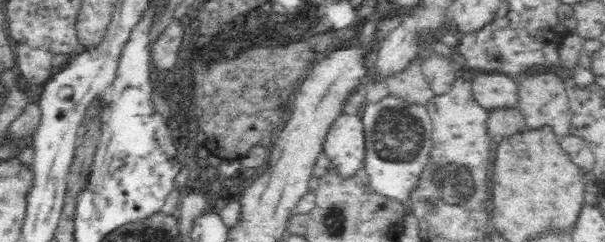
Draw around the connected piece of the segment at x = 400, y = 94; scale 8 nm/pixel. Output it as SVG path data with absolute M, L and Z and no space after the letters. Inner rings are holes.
M415 60L411 66L399 72L397 76L387 78L389 95L407 105L425 108L435 96L435 92L430 89L425 79L425 74L424 69L421 68L421 60Z

